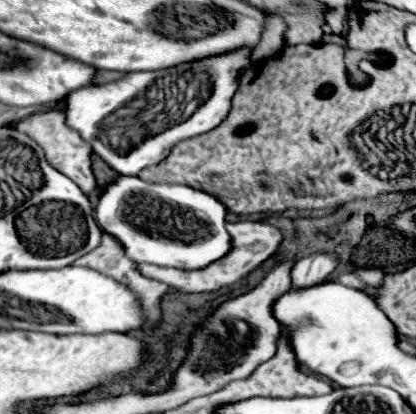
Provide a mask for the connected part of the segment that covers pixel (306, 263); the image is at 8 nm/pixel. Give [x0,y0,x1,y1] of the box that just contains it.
[291,253,337,287]

